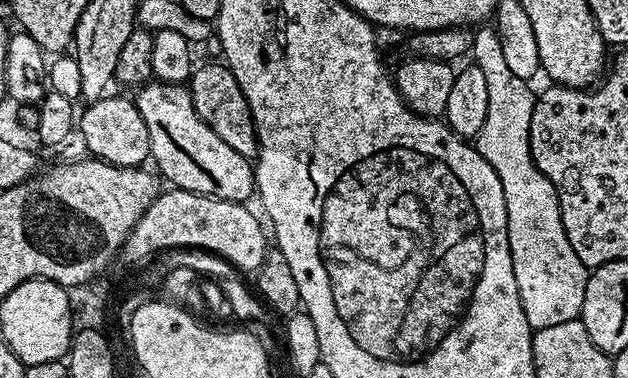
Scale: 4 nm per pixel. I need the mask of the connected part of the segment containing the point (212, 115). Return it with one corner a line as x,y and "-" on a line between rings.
217,62
217,64
204,64
201,68
200,65
193,67
191,79
188,80
186,87
192,94
194,110
198,114
198,118
202,118
202,122
206,122
206,126
210,126
214,130
214,134
218,134
218,138
222,138
222,142
226,142
226,146
234,146
234,150
238,150
238,154
246,157
251,157
257,151
256,123
252,120
252,111
238,86
238,78
234,78
234,74
228,69
227,64

